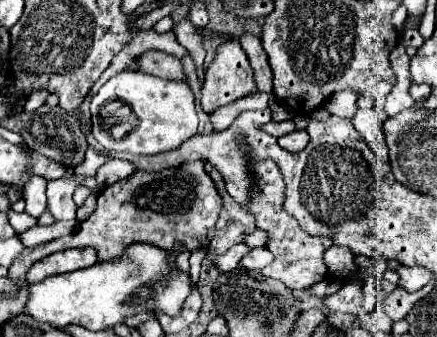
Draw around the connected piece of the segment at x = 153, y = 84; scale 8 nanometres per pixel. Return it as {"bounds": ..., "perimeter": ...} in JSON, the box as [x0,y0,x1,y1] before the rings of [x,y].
{"bounds":[91,72,197,154],"perimeter":[[[119,72],[91,100],[93,136],[107,150],[131,154],[161,154],[179,148],[197,134],[197,112],[187,82],[163,80],[143,72]]]}

